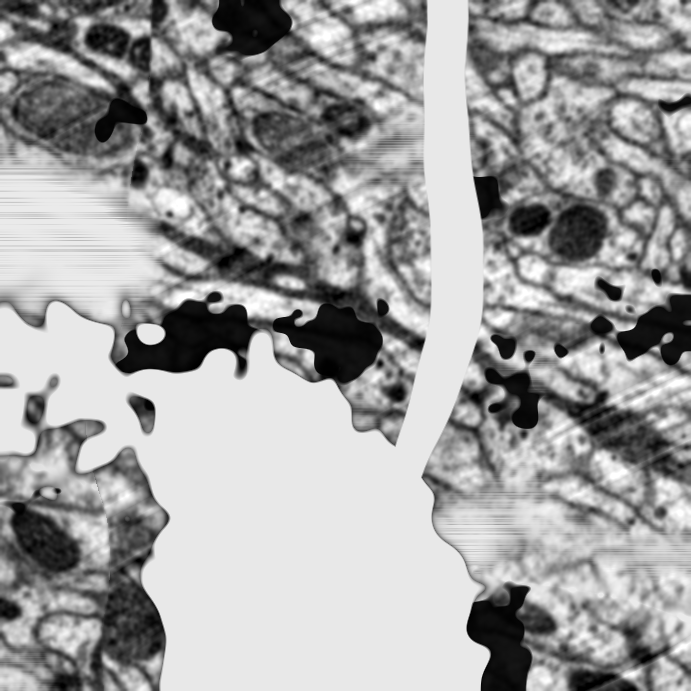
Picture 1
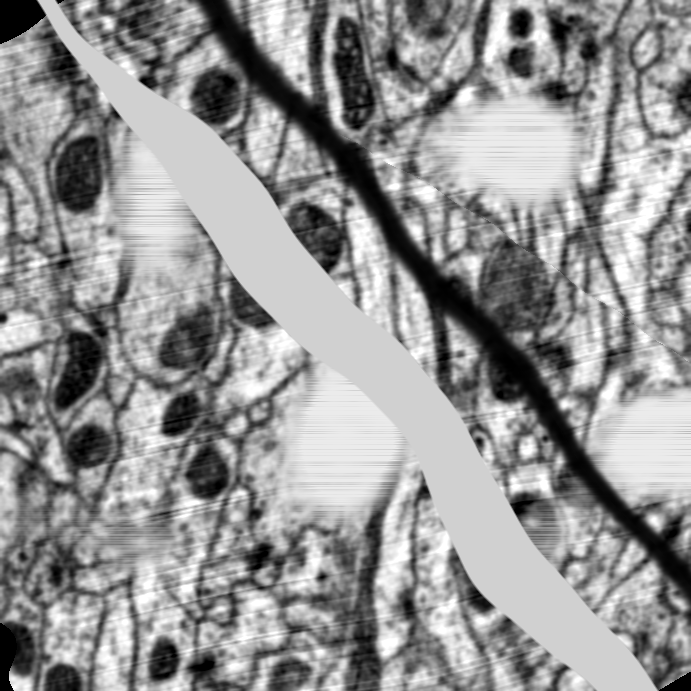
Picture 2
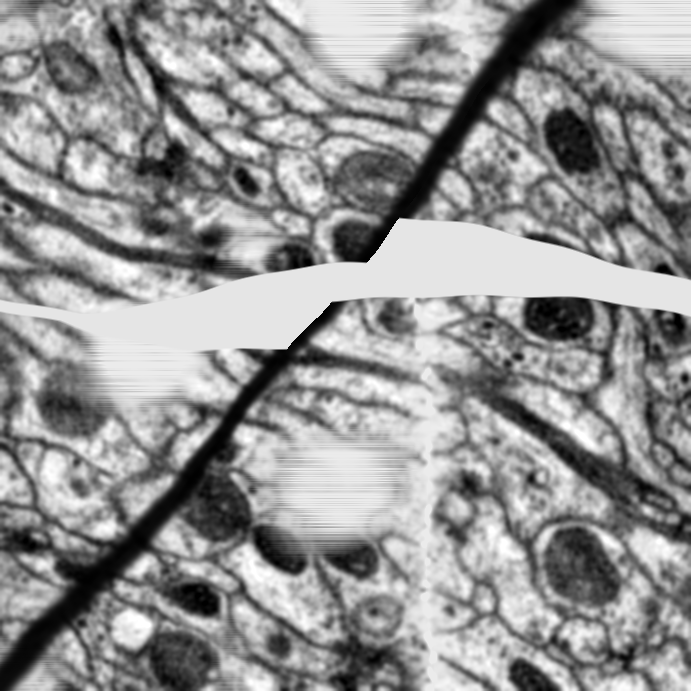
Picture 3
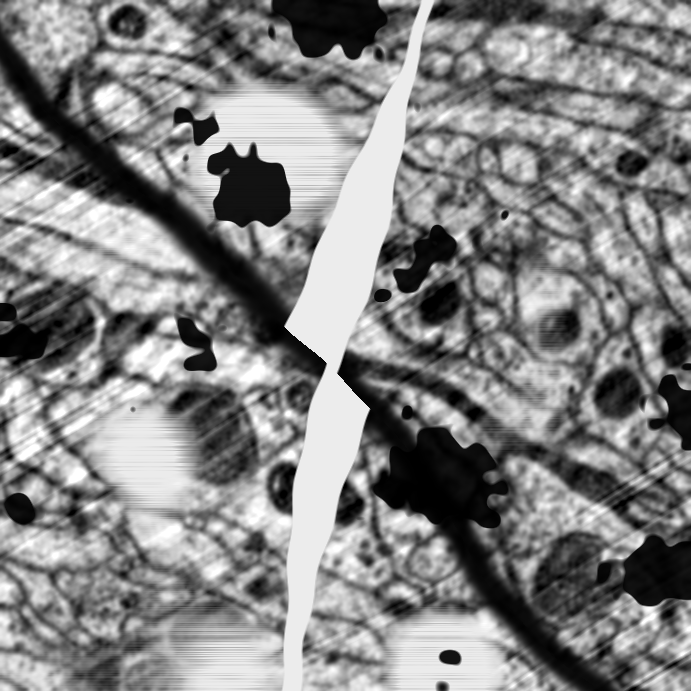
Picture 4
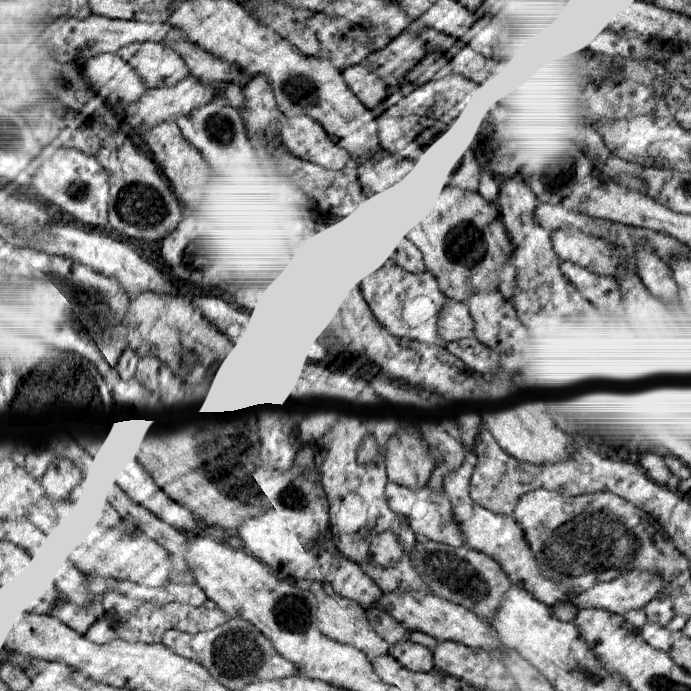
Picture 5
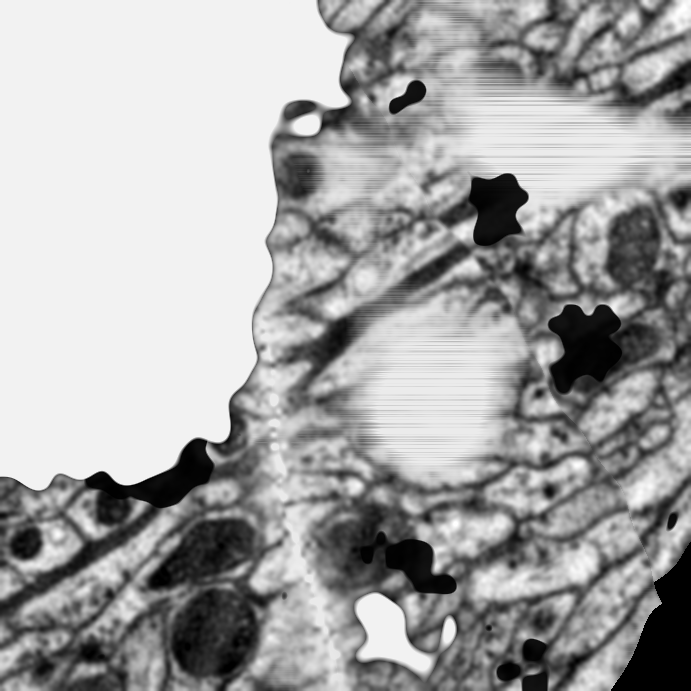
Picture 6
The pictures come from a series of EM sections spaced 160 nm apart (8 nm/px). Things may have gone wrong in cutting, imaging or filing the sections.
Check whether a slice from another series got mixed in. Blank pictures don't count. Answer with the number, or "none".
none

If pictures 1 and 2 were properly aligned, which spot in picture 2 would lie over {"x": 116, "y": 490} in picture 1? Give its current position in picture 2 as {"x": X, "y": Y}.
{"x": 111, "y": 236}

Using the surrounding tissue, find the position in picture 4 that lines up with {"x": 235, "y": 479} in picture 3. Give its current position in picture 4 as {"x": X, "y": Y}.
{"x": 256, "y": 411}

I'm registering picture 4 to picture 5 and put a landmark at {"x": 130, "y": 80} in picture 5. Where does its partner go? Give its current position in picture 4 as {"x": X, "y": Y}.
{"x": 121, "y": 112}

